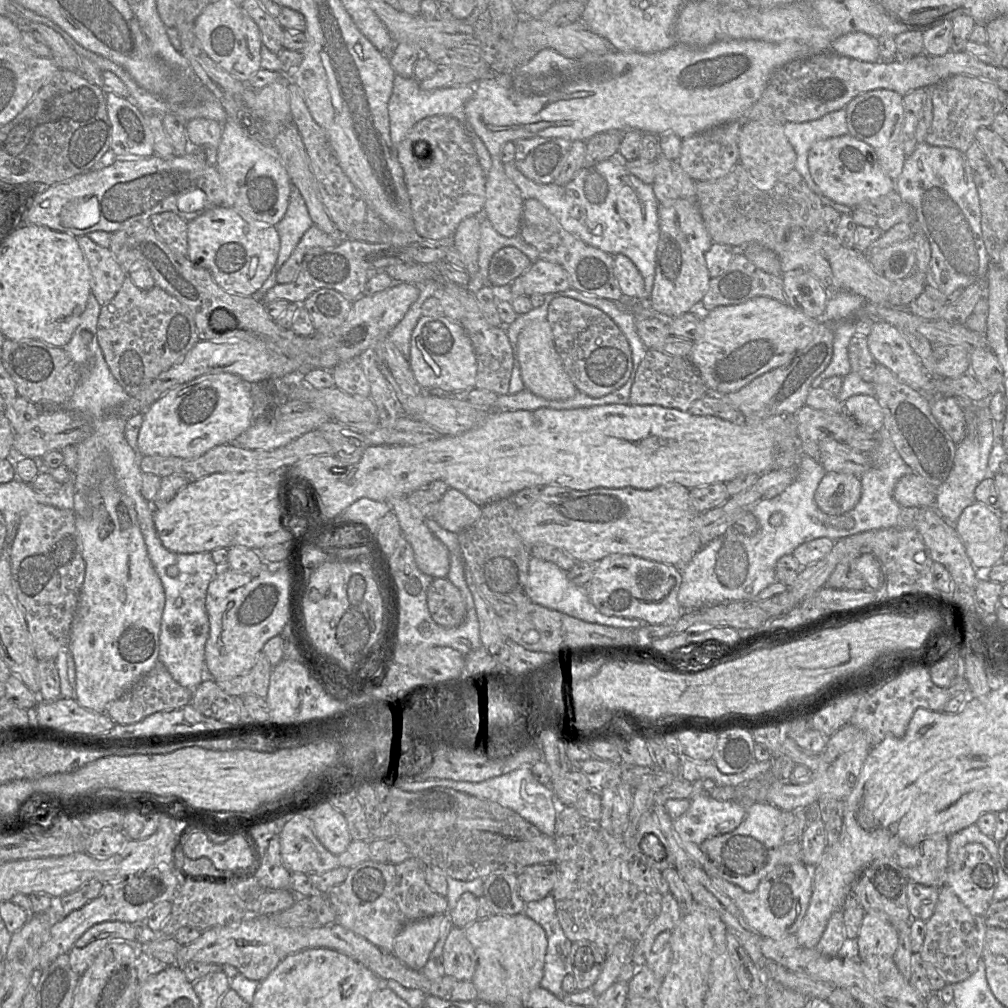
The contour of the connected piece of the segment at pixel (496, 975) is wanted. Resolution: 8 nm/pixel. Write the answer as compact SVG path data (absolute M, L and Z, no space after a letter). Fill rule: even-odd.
M523 912L492 915L488 919L477 919L464 931L477 956L471 982L481 1001L501 1005L540 986L548 941L544 928L533 919Z

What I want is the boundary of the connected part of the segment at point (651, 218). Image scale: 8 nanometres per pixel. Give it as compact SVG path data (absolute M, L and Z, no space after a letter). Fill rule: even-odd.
M617 153L616 158L604 160L591 167L583 167L566 185L556 183L537 184L528 179L515 167L514 163L504 164L506 175L519 188L524 200L535 199L542 203L560 222L562 227L585 244L598 248L612 256L622 254L628 257L637 267L644 279L644 287L649 299L655 276L656 253L660 237L658 209L659 202L652 185L645 184L631 174Z

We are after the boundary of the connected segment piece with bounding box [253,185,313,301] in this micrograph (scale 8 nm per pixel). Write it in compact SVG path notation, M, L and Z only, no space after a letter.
M294 185L291 186L287 211L283 218L275 225L280 237L280 249L275 266L262 287L253 295L263 300L267 291L277 284L276 276L290 257L304 233L313 225L305 201Z

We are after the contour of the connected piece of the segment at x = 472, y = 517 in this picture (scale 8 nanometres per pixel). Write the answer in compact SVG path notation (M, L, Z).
M449 488L441 497L433 520L443 529L456 534L471 527L480 517L482 507L460 491Z

